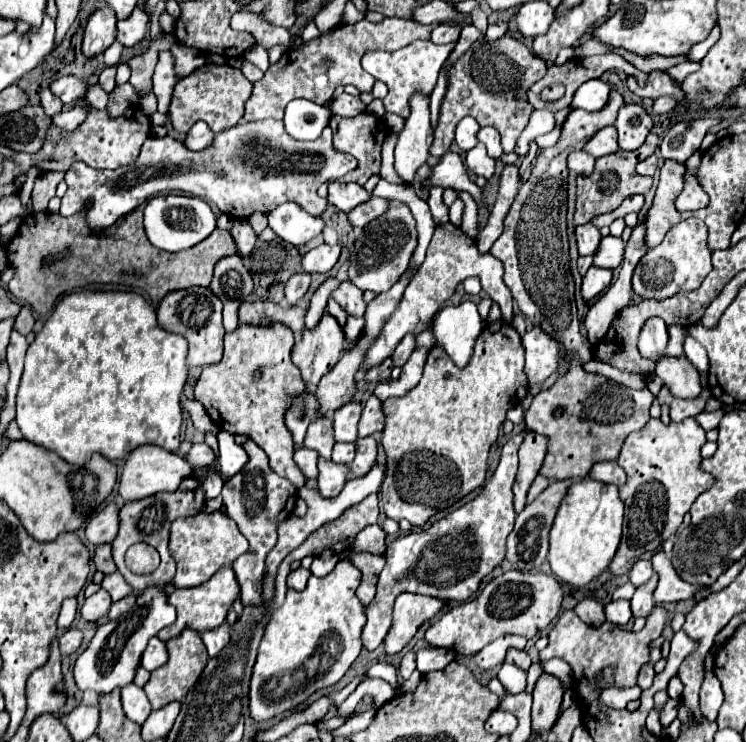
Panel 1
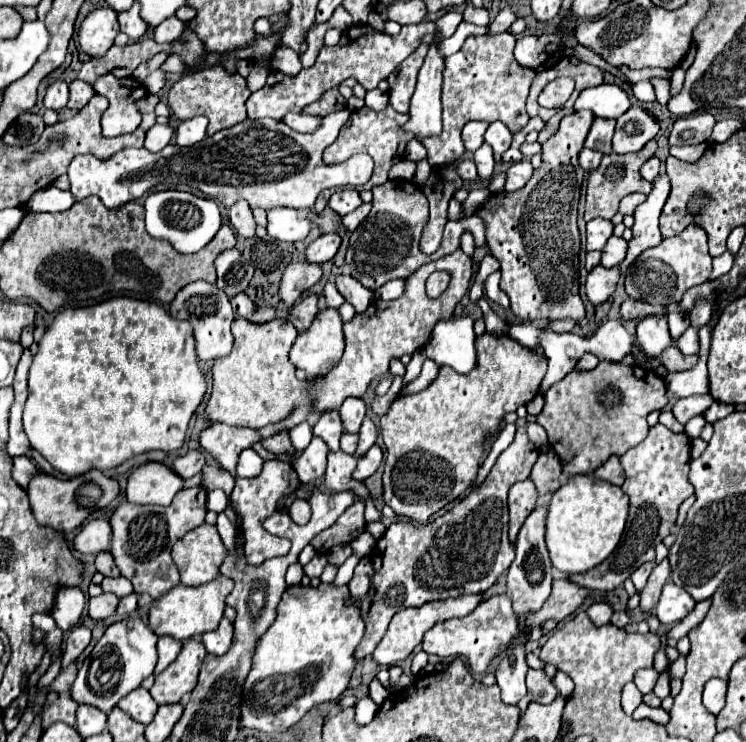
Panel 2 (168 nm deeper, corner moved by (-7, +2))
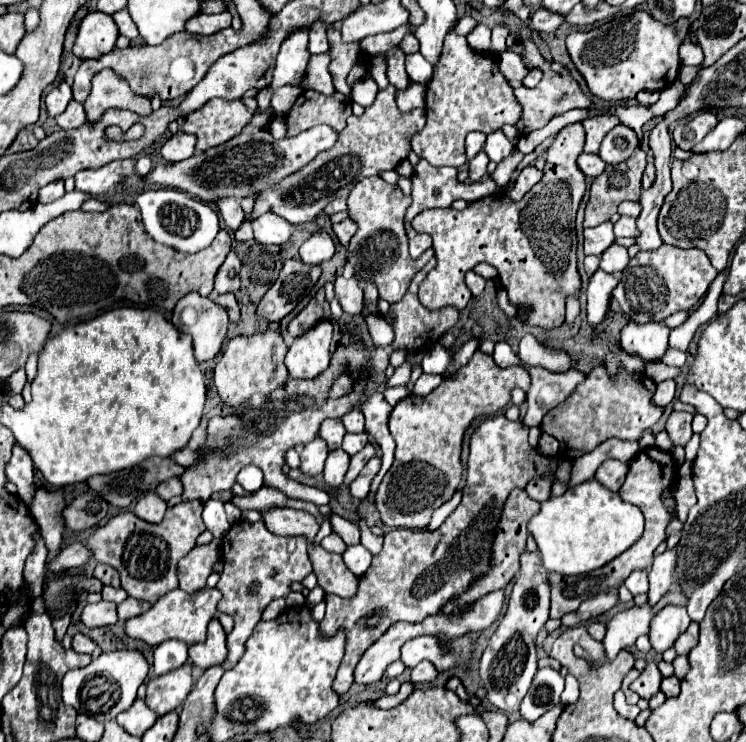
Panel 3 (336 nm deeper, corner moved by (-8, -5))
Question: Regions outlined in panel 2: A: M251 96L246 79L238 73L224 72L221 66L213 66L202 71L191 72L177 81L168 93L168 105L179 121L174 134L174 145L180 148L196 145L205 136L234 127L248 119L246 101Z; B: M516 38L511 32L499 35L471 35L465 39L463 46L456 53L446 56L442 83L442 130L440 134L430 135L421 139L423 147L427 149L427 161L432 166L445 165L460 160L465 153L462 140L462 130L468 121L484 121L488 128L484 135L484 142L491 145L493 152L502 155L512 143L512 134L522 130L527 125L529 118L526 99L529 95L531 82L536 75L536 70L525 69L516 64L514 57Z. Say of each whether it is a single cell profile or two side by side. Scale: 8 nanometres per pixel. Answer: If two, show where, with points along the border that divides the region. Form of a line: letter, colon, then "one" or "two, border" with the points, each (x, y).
A: two, border (179, 122), (195, 115), (203, 115), (207, 119), (206, 135)
B: two, border (488, 124), (499, 120), (512, 133)

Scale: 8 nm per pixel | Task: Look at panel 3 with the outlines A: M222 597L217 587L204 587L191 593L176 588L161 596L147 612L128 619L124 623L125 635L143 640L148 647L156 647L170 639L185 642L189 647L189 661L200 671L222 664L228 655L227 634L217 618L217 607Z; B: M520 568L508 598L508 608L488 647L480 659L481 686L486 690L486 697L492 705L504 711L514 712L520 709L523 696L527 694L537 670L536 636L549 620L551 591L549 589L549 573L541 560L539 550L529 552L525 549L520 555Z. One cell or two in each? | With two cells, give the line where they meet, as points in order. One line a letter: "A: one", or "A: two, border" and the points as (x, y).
A: two, border (216, 615), (207, 625), (205, 639), (189, 647)
B: one

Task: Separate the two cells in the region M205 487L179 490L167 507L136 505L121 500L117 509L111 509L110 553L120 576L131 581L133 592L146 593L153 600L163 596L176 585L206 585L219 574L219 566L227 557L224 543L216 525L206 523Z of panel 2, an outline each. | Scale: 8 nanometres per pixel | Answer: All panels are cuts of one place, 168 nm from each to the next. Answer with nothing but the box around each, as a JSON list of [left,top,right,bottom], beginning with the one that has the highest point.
[[108,486,207,600],[172,523,228,585]]

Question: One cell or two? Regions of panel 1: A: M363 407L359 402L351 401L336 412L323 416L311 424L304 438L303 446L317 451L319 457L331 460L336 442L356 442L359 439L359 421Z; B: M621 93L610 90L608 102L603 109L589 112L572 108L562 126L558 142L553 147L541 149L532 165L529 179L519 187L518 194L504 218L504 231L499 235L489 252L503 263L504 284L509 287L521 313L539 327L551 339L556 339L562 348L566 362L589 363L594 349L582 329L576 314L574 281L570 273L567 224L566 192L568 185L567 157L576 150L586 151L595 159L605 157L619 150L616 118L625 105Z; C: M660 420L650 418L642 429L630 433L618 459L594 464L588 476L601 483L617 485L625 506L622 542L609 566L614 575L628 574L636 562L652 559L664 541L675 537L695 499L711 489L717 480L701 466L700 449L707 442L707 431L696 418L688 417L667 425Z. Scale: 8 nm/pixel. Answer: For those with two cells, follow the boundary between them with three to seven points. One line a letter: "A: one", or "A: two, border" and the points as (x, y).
A: two, border (331, 416), (333, 435), (337, 441)
B: two, border (614, 126), (603, 126), (582, 147), (583, 149)
C: two, border (617, 460), (617, 464), (626, 475), (626, 480), (618, 487)

